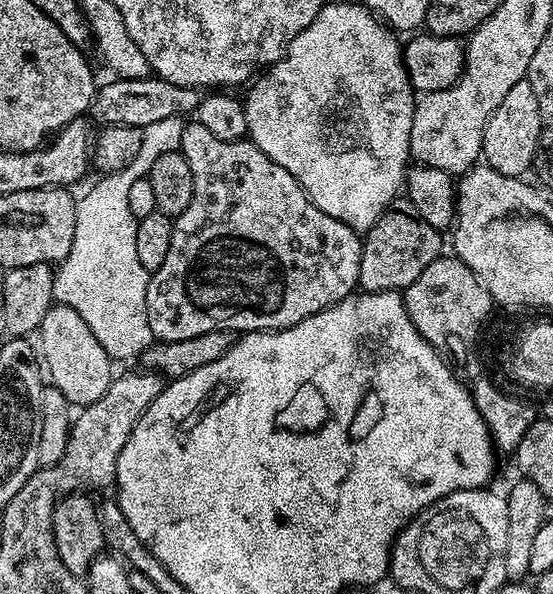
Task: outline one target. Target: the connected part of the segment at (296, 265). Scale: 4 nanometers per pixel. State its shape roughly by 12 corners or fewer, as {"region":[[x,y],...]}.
{"region":[[187,123],[158,342],[291,328],[362,236],[249,139]]}

